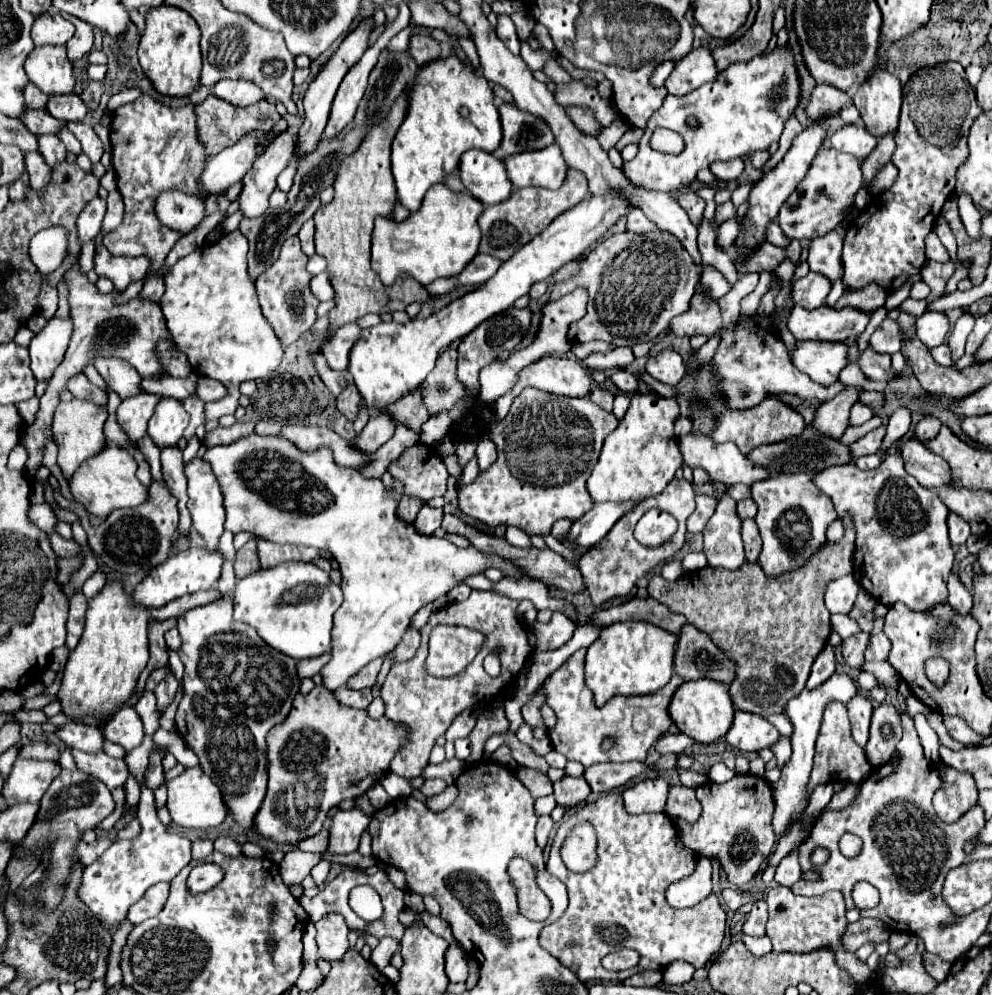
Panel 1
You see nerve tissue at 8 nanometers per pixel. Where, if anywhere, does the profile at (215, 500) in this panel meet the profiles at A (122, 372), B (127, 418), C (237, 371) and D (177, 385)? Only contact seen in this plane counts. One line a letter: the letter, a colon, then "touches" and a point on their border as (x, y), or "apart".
A: apart
B: apart
C: apart
D: apart

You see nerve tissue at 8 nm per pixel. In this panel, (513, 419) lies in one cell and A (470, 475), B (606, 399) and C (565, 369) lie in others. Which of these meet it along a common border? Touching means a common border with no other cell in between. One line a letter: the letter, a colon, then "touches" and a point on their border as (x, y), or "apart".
A: touches (470, 482)
B: touches (599, 406)
C: touches (539, 390)

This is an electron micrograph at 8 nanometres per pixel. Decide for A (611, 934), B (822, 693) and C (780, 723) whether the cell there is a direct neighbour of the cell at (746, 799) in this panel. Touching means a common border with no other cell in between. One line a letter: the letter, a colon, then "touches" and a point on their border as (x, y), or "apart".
A: touches (681, 839)
B: touches (773, 812)
C: apart

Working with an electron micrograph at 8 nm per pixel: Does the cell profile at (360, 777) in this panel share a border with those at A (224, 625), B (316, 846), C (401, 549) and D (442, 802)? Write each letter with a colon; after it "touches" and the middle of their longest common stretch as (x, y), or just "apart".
A: touches (267, 759)
B: touches (314, 834)
C: touches (327, 689)
D: apart

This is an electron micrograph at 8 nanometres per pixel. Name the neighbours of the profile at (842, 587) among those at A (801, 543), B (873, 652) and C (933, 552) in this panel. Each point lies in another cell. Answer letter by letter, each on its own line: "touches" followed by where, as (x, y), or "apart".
A: apart
B: apart
C: touches (856, 581)

